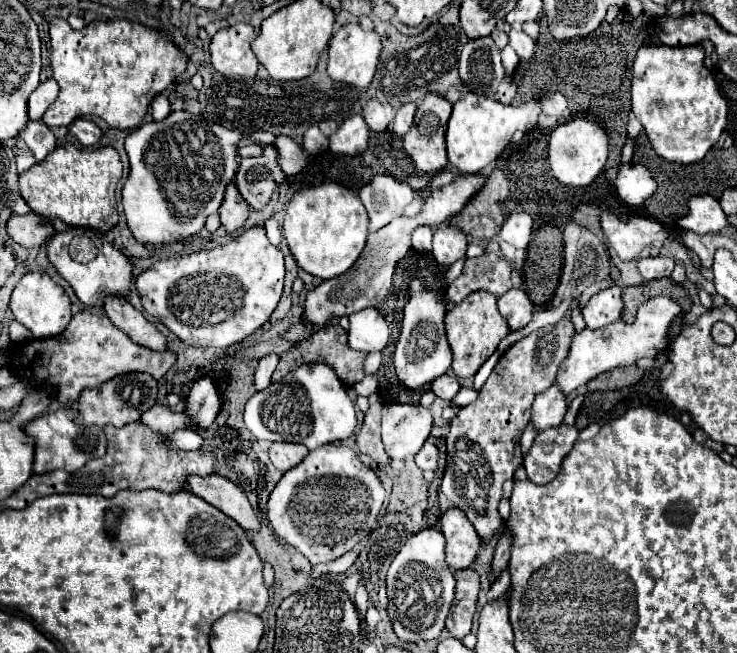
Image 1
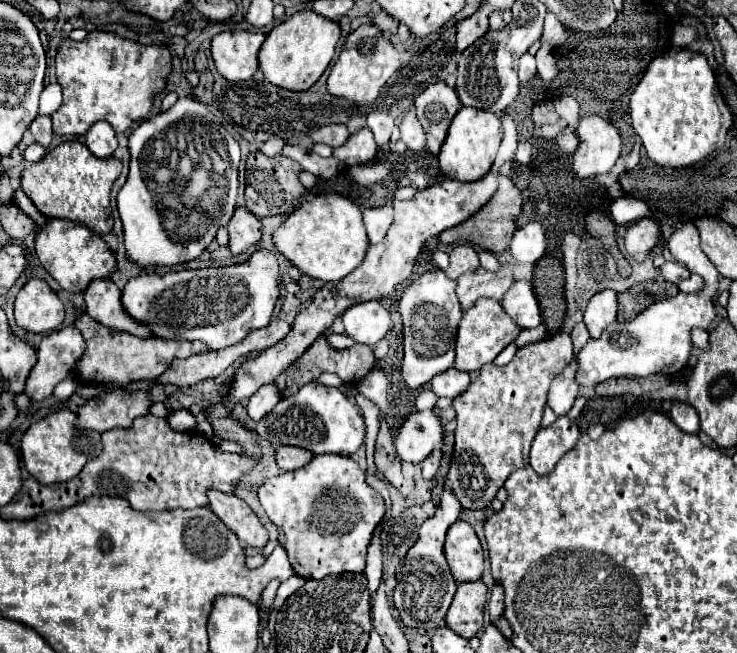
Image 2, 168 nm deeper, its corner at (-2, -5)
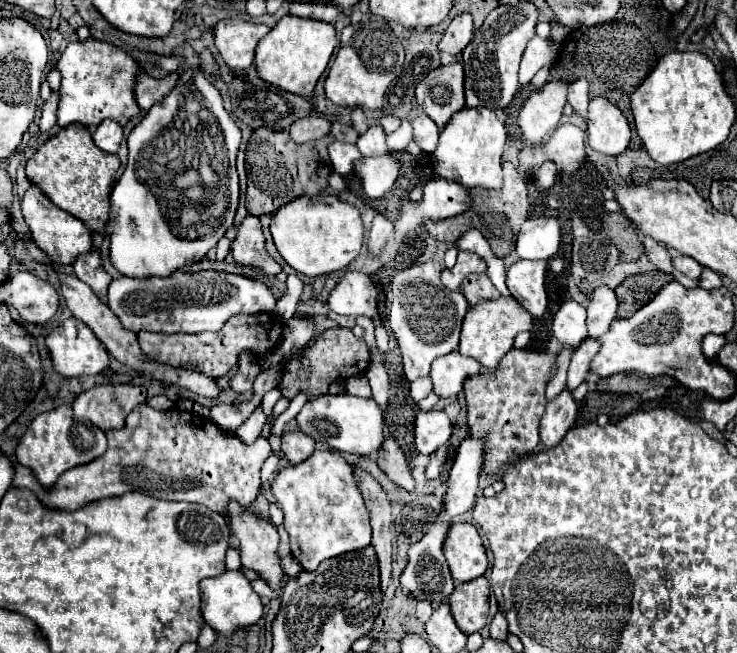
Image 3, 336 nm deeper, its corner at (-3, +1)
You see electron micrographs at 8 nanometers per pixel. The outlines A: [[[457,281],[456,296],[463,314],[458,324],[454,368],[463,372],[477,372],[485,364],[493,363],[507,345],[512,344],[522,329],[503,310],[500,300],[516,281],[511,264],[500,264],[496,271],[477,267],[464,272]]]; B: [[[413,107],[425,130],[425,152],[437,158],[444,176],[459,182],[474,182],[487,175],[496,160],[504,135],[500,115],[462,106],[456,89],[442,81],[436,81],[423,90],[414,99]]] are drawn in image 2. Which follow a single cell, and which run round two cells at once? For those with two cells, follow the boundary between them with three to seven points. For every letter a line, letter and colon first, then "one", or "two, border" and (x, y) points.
A: two, border (499, 301), (483, 296), (463, 311)
B: two, border (462, 106), (452, 117), (445, 139), (438, 154), (435, 156)

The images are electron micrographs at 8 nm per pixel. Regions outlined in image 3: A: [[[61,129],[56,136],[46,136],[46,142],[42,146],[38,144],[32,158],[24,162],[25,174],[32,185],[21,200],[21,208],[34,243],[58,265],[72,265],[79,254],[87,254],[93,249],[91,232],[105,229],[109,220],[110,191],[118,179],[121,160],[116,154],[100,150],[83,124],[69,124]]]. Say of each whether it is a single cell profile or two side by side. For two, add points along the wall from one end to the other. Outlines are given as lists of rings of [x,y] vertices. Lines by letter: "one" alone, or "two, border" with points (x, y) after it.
A: two, border (32, 184), (35, 183), (57, 207), (75, 215), (91, 231)

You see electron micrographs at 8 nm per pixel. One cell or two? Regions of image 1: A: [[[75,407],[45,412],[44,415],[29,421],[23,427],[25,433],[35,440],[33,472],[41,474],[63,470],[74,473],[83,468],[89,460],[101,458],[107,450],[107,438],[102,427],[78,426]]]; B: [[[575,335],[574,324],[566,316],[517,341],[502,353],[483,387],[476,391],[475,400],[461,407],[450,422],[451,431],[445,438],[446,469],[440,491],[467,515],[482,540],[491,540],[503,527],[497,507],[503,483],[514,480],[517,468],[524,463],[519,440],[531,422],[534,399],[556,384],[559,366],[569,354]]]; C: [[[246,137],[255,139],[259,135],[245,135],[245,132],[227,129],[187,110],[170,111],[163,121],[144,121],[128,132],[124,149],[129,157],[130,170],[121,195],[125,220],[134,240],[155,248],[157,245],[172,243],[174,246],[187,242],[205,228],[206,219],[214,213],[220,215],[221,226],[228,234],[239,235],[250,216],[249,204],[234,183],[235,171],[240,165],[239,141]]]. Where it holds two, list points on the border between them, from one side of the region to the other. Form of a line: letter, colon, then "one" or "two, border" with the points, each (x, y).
A: one
B: one
C: two, border (233, 182), (225, 188), (218, 212)

